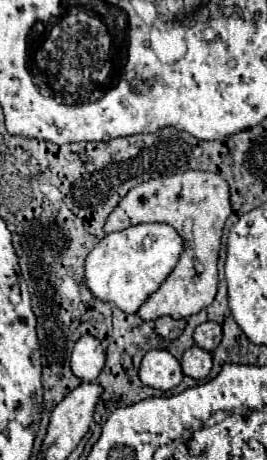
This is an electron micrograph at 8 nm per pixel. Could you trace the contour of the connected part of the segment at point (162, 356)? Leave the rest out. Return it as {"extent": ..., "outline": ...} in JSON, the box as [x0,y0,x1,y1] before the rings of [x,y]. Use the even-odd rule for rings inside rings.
{"extent":[139,350,183,390],"outline":[[[149,350],[139,366],[139,378],[149,388],[171,390],[181,382],[183,372],[167,350]]]}

